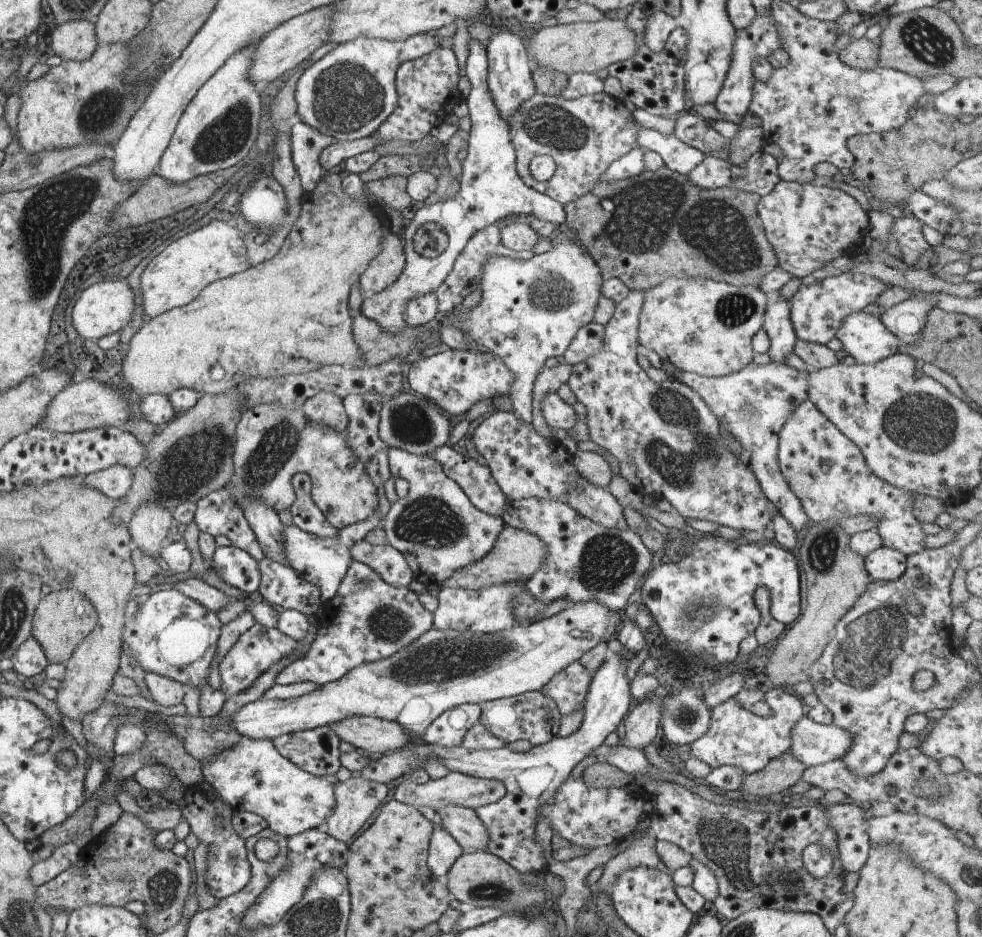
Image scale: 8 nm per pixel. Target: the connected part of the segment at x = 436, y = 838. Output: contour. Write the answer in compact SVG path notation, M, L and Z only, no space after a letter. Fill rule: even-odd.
M438 819L434 821L434 830L429 842L427 865L437 878L445 879L450 867L462 855L461 844L452 838Z

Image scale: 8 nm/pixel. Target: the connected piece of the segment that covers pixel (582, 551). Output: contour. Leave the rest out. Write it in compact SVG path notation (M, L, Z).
M510 499L504 505L502 520L509 527L526 529L532 534L537 534L544 542L547 557L542 566L525 582L527 590L537 598L537 601L551 603L558 598L567 598L570 605L580 604L584 601L598 601L610 610L623 612L628 598L641 586L642 578L652 568L651 550L646 548L641 536L632 529L618 527L603 527L596 524L581 514L578 514L570 505L562 501L550 499Z

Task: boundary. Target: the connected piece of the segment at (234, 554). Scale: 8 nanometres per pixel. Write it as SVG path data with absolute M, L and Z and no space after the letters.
M234 545L217 547L212 562L221 580L234 588L250 594L258 590L261 581L258 561L245 550Z

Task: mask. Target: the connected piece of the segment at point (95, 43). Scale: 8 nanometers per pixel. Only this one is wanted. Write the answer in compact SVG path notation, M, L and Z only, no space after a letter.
M73 20L58 25L51 34L52 50L66 61L87 61L100 47L93 20Z

